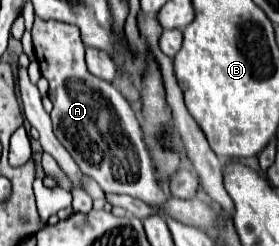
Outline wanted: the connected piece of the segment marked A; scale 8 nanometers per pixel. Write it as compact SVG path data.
M36 17L32 41L40 71L50 83L54 135L68 149L80 171L96 179L104 193L124 193L150 205L164 203L166 193L156 179L150 153L142 141L138 117L112 83L100 81L86 69L84 43L76 25Z

